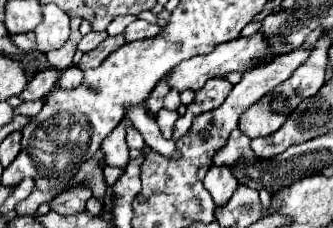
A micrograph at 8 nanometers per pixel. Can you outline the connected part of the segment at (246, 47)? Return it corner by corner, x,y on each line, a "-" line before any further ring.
256,32
248,38
238,38
238,40
232,40
232,42
226,42
226,44
220,44
214,48
214,52
206,54
206,56
194,56
190,60
186,60
184,64
178,64
172,72
168,72
168,84
172,90
178,90
178,92
184,92
184,90
200,90
210,78
218,78
218,76
224,76
228,72
246,72
250,68
254,68
258,62
266,62
270,54
270,44
266,42
266,38
262,36
262,32

